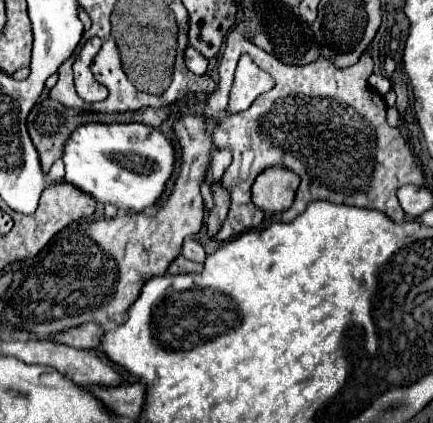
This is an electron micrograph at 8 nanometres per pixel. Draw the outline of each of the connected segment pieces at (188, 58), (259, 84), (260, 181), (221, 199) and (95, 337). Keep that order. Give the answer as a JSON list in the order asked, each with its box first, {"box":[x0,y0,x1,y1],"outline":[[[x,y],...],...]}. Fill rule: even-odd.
[{"box":[185,48,207,74],"outline":[[[187,48],[185,50],[185,66],[193,72],[193,74],[205,74],[205,70],[207,70],[207,60],[195,50],[195,48]]]},{"box":[227,54,273,112],"outline":[[[243,54],[237,62],[237,70],[235,70],[235,80],[231,86],[231,96],[229,96],[229,104],[227,104],[227,112],[239,112],[239,110],[247,110],[253,100],[271,90],[273,88],[273,78],[269,74],[265,74],[263,70],[259,70],[253,60]]]},{"box":[251,166,299,214],"outline":[[[281,166],[265,168],[251,186],[253,204],[269,214],[283,212],[291,206],[297,186],[299,176],[295,172]]]},{"box":[207,182,229,236],"outline":[[[209,182],[209,186],[213,192],[213,208],[209,210],[207,230],[209,230],[209,236],[215,236],[217,228],[221,228],[229,210],[229,194],[221,188],[221,182]]]},{"box":[55,322,103,350],"outline":[[[87,322],[87,324],[81,324],[77,328],[67,328],[59,334],[55,334],[55,342],[61,342],[61,344],[67,344],[67,346],[73,346],[73,348],[81,348],[81,350],[91,350],[91,348],[97,348],[99,346],[99,338],[103,334],[103,328],[95,322]]]}]

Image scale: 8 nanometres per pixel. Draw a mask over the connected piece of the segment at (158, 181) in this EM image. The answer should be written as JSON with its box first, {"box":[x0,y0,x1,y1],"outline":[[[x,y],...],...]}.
{"box":[63,124,173,212],"outline":[[[81,124],[63,146],[65,182],[91,194],[103,204],[141,212],[153,206],[165,190],[165,182],[173,172],[173,146],[157,130],[145,124]]]}

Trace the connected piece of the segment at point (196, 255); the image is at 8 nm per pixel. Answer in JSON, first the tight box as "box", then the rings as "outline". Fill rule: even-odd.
{"box":[181,240,205,262],"outline":[[[185,240],[181,254],[183,254],[185,258],[189,258],[189,260],[195,260],[195,262],[203,262],[203,260],[205,260],[205,250],[203,250],[203,246],[201,246],[199,242],[195,242],[195,240]]]}

